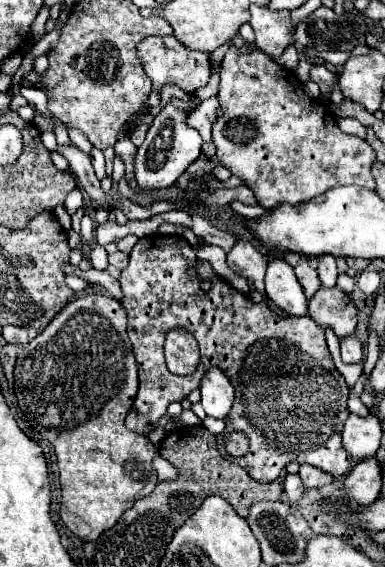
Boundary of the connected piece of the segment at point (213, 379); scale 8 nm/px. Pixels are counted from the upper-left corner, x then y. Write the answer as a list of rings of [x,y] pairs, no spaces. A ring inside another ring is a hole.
[[[210,366],[204,372],[200,382],[200,394],[202,394],[200,404],[204,406],[208,416],[220,418],[220,420],[228,416],[234,402],[234,388],[228,376],[218,366]]]

